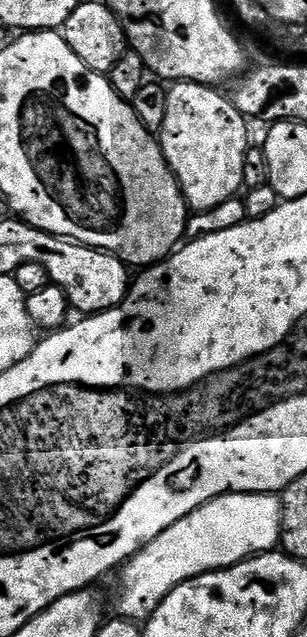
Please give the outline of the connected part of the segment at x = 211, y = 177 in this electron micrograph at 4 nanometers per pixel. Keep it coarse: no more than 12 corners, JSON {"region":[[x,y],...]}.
{"region":[[215,87],[168,88],[158,139],[192,212],[244,188],[248,124]]}

